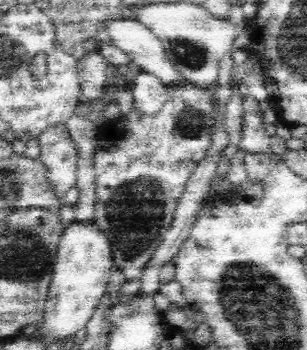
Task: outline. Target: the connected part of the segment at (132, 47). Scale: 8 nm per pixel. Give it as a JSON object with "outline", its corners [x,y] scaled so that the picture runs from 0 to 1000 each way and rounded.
{"outline":[[[427,46],[397,57],[345,57],[345,83],[365,111],[362,126],[404,149],[443,189],[456,189],[466,209],[515,220],[544,246],[606,226],[541,163],[528,120]]]}

